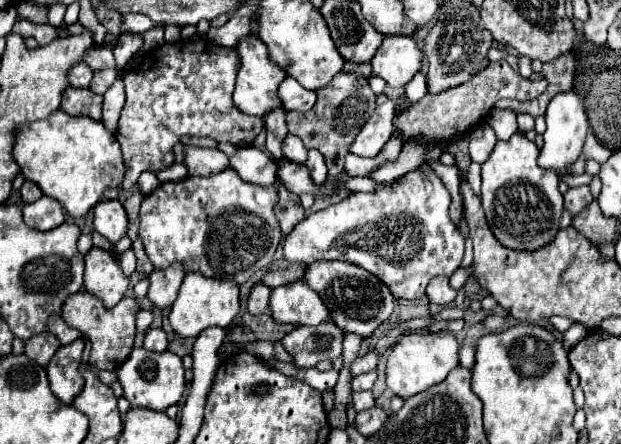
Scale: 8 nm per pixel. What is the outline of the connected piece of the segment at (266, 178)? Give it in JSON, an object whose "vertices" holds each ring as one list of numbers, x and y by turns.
{"vertices":[[246,145,238,147,234,155,228,157,230,167,248,183,258,185,272,185,278,181,276,177,276,161,266,157,260,149]]}

